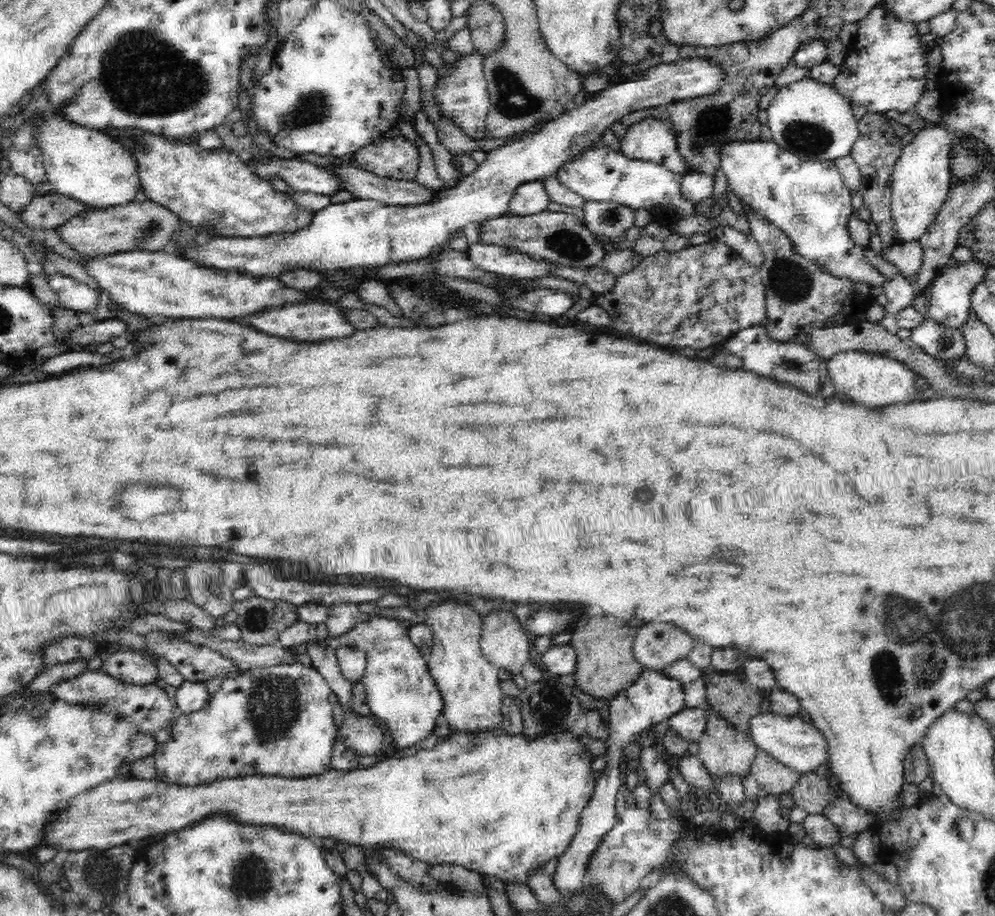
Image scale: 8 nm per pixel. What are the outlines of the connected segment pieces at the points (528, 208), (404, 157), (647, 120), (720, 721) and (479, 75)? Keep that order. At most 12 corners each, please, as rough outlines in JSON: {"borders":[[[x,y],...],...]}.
{"borders":[[[542,181],[521,184],[506,214],[530,216],[550,202]],[[389,128],[351,160],[376,176],[414,181],[420,152]],[[645,117],[627,128],[621,153],[687,173],[666,119]],[[708,708],[697,741],[711,776],[750,773],[758,752],[746,731]],[[484,55],[449,67],[434,90],[440,112],[470,138],[486,138]]]}

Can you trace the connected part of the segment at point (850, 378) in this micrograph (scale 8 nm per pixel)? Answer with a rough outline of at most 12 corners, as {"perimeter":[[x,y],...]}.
{"perimeter":[[870,352],[826,360],[839,397],[868,408],[916,401],[918,375]]}

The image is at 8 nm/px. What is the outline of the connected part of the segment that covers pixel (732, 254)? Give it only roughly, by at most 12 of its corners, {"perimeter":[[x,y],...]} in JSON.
{"perimeter":[[719,240],[660,250],[595,295],[612,327],[696,352],[766,317]]}

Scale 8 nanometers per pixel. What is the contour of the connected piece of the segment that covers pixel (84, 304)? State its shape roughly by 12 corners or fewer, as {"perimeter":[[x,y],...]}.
{"perimeter":[[51,270],[48,284],[61,307],[90,316],[100,293]]}

